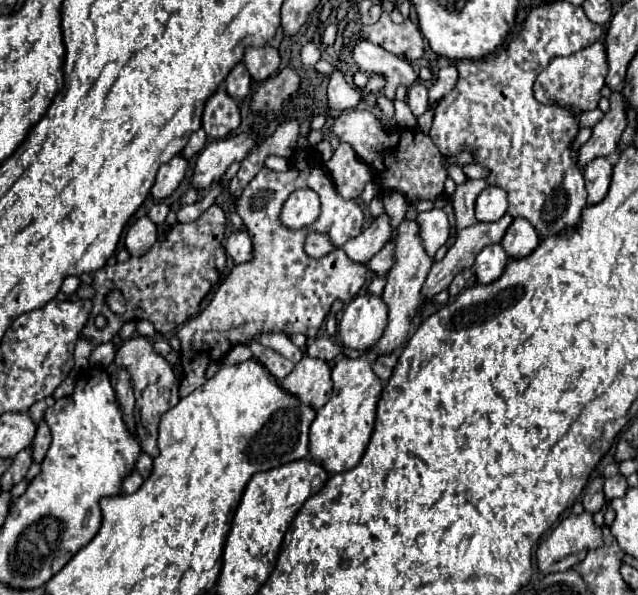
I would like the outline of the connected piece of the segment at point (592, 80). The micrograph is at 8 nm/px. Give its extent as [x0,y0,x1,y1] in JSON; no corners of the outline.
[533,41,607,115]

